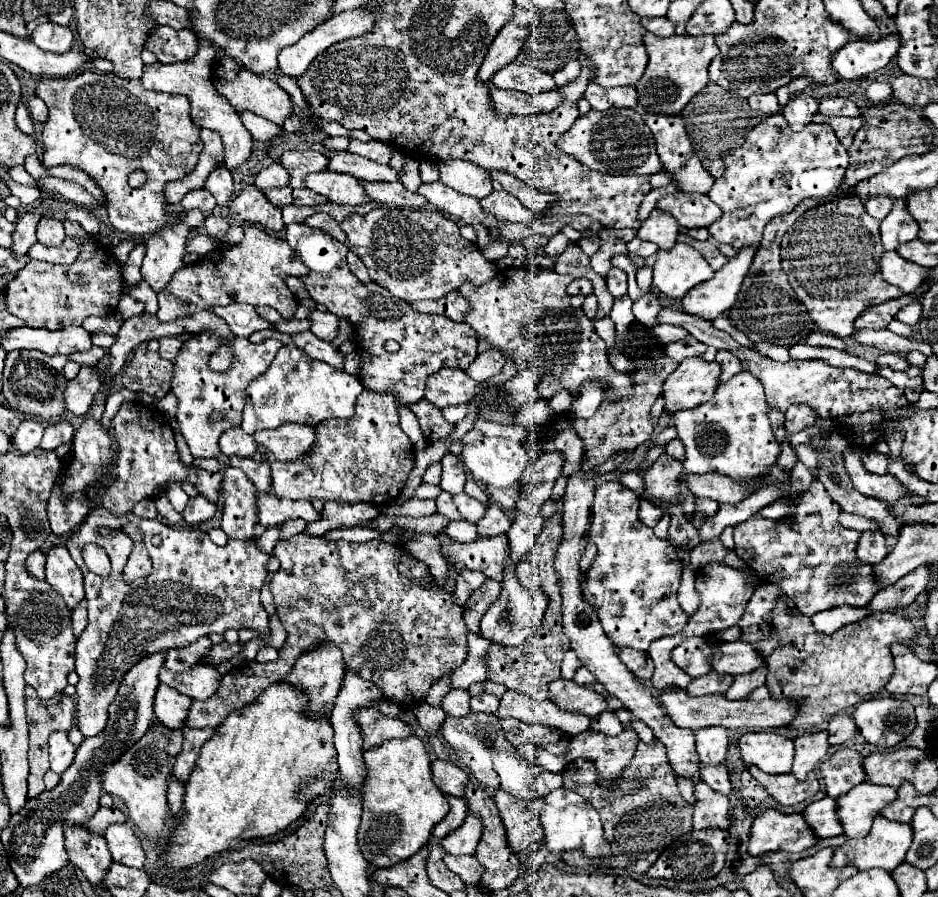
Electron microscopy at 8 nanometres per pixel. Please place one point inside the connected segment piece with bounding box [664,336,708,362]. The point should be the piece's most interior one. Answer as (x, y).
(686, 348)

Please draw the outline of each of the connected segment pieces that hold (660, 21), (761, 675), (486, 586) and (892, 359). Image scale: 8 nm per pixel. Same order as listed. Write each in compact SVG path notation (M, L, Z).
M642 18L640 24L642 24L648 32L652 32L652 34L656 34L656 36L660 36L660 38L668 38L668 36L672 36L674 30L676 30L676 26L674 26L670 20L666 20L666 18Z
M764 660L764 668L758 668L756 672L748 672L748 674L742 674L742 676L736 676L732 686L728 688L726 696L730 700L746 700L746 696L754 688L758 688L758 686L762 686L766 682L766 674L768 674L768 664Z
M486 580L478 590L472 592L472 596L468 598L464 610L486 610L482 606L490 606L492 602L496 602L498 594L500 594L500 582Z
M882 354L876 362L882 362L882 366L888 366L892 370L908 370L910 368L906 356L900 356L900 354Z

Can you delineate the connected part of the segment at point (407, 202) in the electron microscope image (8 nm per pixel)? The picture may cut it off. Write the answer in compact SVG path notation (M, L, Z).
M362 182L364 192L380 204L396 204L404 208L428 208L428 200L424 196L418 196L414 192L408 192L400 182Z

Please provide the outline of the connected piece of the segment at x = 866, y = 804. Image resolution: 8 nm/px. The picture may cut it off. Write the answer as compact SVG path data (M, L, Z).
M862 782L836 800L838 820L848 838L864 838L872 828L874 816L896 798L896 790Z

